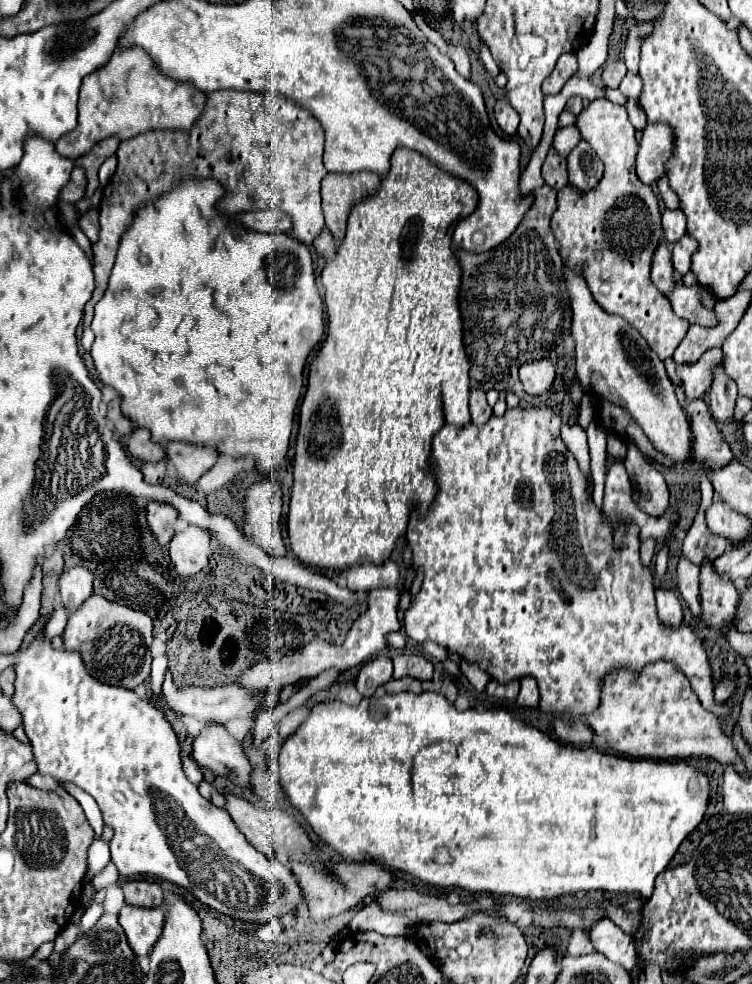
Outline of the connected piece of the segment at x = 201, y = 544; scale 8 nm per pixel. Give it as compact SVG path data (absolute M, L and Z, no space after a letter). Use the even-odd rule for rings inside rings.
M187 526L169 542L169 556L181 576L193 576L201 572L209 564L211 554L211 536L197 526Z

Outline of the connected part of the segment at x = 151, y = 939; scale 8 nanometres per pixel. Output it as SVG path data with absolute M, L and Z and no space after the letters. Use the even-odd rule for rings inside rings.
M125 904L119 912L119 924L123 926L129 946L137 956L147 956L163 930L161 908L141 908Z

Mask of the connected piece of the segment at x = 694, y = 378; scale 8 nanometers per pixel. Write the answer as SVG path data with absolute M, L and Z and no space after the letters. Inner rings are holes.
M721 348L707 350L699 358L699 362L695 362L691 366L689 364L677 366L677 374L681 376L683 386L685 386L685 398L689 398L689 400L701 398L711 388L711 380L713 380L711 374L713 374L715 366L723 366Z

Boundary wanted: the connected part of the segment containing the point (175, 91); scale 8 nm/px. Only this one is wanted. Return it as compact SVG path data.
M141 48L115 50L109 64L95 74L83 78L79 90L79 124L75 130L57 140L57 152L67 158L79 158L87 154L97 142L119 136L121 140L143 134L149 128L189 130L197 116L203 112L205 94L193 84L179 82L161 74L149 54Z

